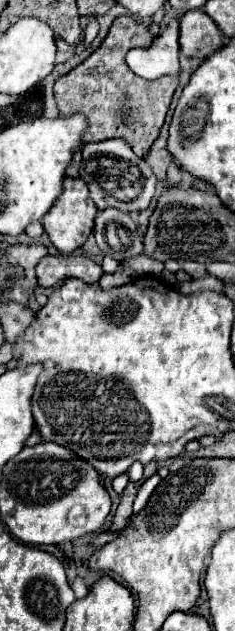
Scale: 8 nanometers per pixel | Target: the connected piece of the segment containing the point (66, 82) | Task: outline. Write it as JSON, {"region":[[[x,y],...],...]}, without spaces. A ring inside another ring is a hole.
{"region":[[[116,17],[102,45],[86,61],[82,61],[70,73],[58,77],[58,81],[54,83],[54,99],[58,105],[58,113],[84,113],[84,117],[88,119],[84,143],[122,137],[128,141],[128,145],[138,157],[144,157],[150,145],[156,141],[172,95],[178,87],[178,77],[164,75],[154,81],[146,81],[134,75],[124,61],[128,49],[148,47],[152,39],[154,35],[148,31],[148,25],[138,23],[132,17]]]}

